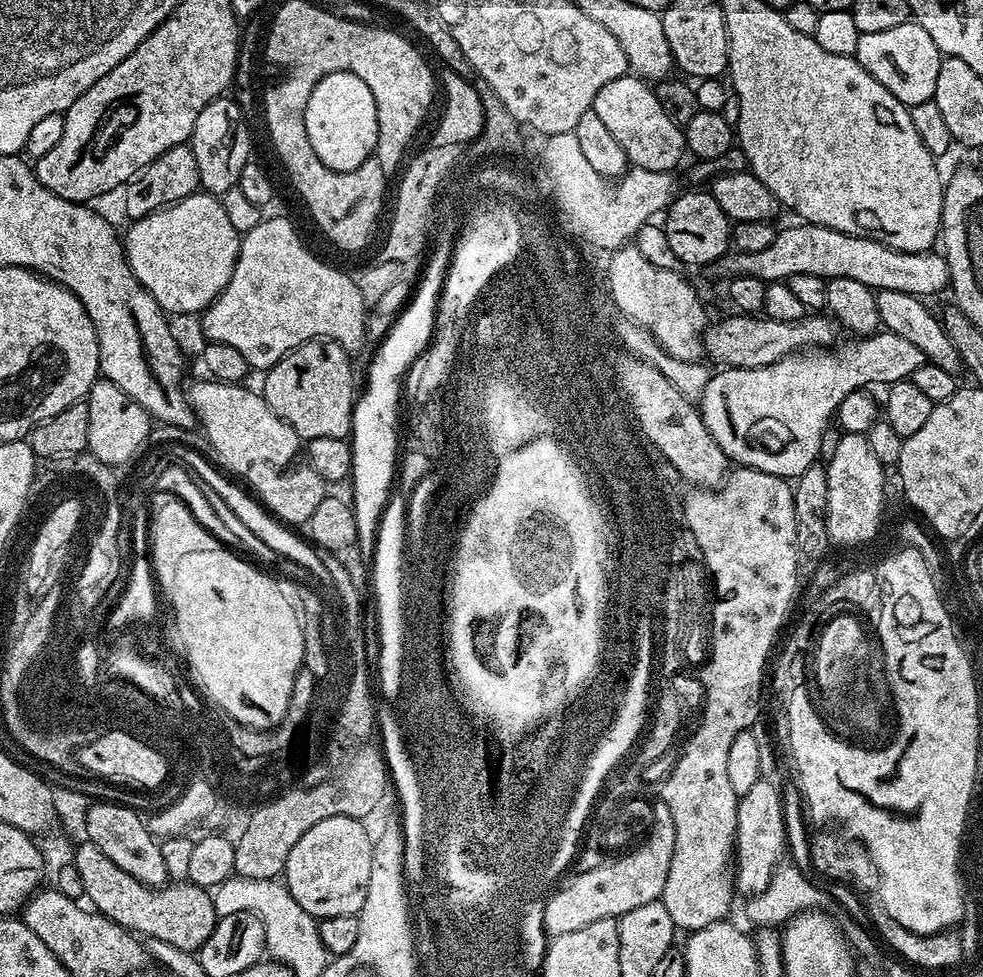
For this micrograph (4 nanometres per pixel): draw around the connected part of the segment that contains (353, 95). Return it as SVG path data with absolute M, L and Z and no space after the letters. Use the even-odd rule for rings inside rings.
M335 72L314 86L304 111L306 134L314 154L332 172L353 172L372 157L378 142L378 114L374 96L353 72Z

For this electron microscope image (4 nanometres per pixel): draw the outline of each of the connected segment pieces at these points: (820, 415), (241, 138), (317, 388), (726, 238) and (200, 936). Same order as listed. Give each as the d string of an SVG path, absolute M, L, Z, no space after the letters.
M877 330L867 338L856 338L853 341L853 344L842 345L837 352L828 352L832 350L808 350L803 354L793 354L782 358L770 366L758 366L757 368L725 367L723 370L720 370L717 376L716 373L709 375L706 390L698 398L700 416L706 422L706 426L714 438L714 442L718 442L718 446L722 446L722 450L728 455L729 461L738 463L745 468L753 468L759 472L774 474L775 476L783 476L785 478L801 476L809 466L821 459L820 447L824 444L824 435L828 432L828 423L833 423L836 411L839 410L839 404L848 394L852 394L860 389L867 389L871 386L870 384L881 384L881 386L897 384L900 380L911 378L914 370L918 370L918 366L926 363L922 350L918 350L918 346L913 346L906 338L902 338L902 334L894 334L887 330Z
M232 98L211 100L202 110L202 114L198 114L198 122L194 122L190 147L194 150L194 159L198 161L198 178L203 191L220 198L226 190L239 185L242 166L250 163L251 156L248 155L252 152L252 136L248 133L247 122L249 123L243 110Z
M327 338L311 340L288 352L272 368L263 373L264 388L262 395L270 410L278 414L278 418L290 425L301 441L314 438L345 438L352 430L352 410L358 399L358 384L352 381L352 364L350 354L338 342Z
M682 191L672 200L666 209L664 220L664 240L668 248L684 264L715 265L716 261L729 251L732 228L728 215L718 206L711 191Z
M80 842L74 848L74 863L78 878L82 878L87 903L118 926L141 937L162 938L178 950L195 953L210 938L217 922L212 892L187 882L168 882L163 886L149 886L138 882L126 870L118 870L98 846Z

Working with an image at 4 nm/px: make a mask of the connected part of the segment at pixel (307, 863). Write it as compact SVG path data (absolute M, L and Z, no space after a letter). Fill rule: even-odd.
M330 817L310 827L306 834L298 840L290 850L292 860L286 859L282 873L283 883L288 893L314 918L337 916L346 914L354 916L362 910L364 898L366 898L366 886L370 886L370 862L372 861L373 837L368 837L368 832L363 828L364 824L354 817Z

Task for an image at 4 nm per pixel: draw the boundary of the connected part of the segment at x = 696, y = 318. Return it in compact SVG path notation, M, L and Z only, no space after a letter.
M636 244L621 245L611 256L606 273L615 280L615 298L629 303L629 318L642 325L672 357L680 361L699 361L704 355L701 338L710 320L706 318L703 299L695 287L678 273L652 264Z

